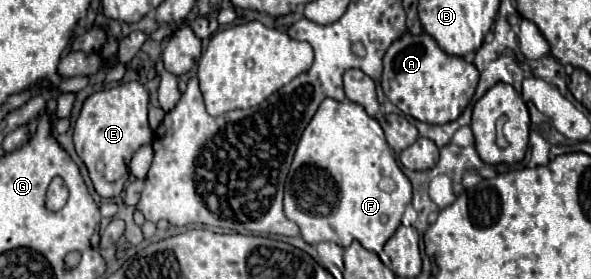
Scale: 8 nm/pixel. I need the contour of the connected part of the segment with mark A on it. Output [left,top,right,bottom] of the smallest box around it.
[382,33,478,125]

